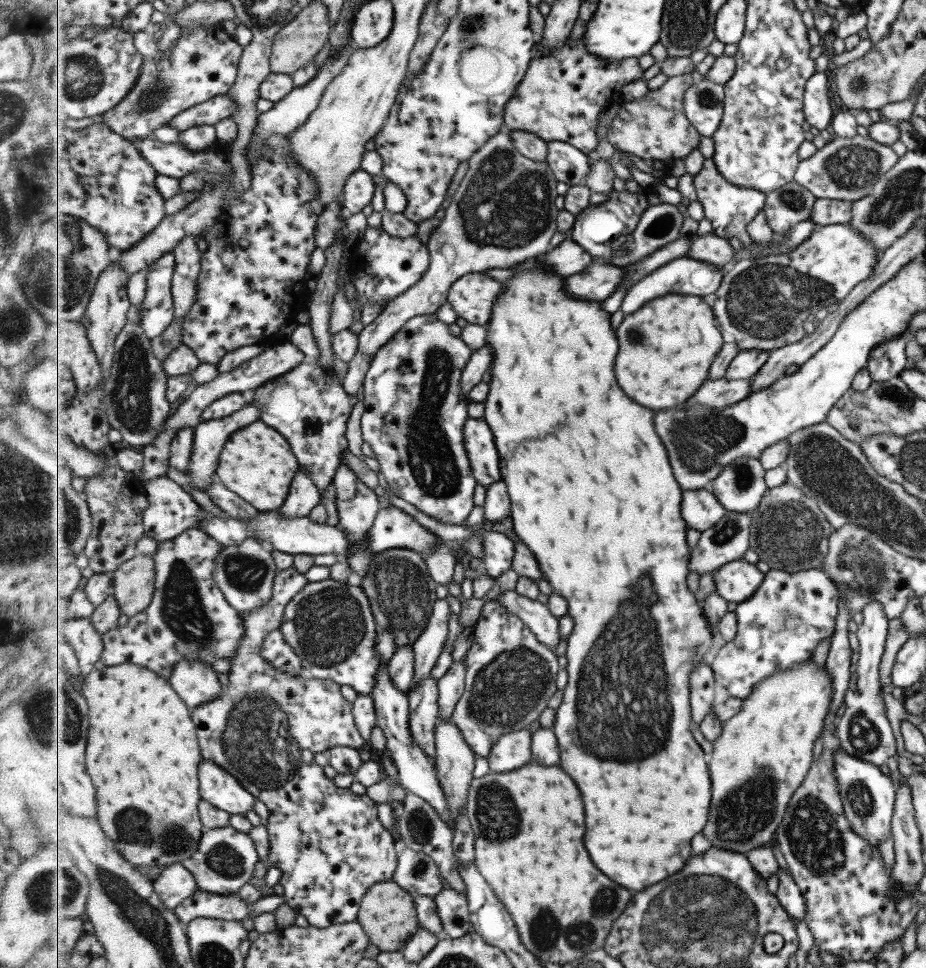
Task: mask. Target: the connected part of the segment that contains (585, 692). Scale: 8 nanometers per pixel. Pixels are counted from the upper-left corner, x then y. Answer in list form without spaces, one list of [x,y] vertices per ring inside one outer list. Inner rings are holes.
[[[540,256],[520,262],[518,265],[512,266],[512,269],[516,272],[515,278],[505,282],[507,284],[504,288],[505,294],[498,296],[498,299],[495,301],[494,312],[488,322],[488,335],[486,336],[485,344],[494,350],[494,361],[489,372],[492,375],[490,378],[491,392],[489,392],[489,398],[487,398],[487,402],[485,402],[487,406],[485,420],[487,420],[491,431],[493,431],[493,435],[495,435],[495,442],[498,446],[499,455],[502,458],[503,480],[508,486],[508,493],[510,494],[512,502],[511,518],[514,525],[514,532],[519,540],[527,544],[535,553],[538,563],[544,572],[545,579],[549,582],[553,592],[563,595],[569,601],[570,611],[568,613],[575,621],[573,632],[567,641],[567,653],[565,654],[567,656],[566,671],[568,672],[568,683],[564,689],[563,702],[561,706],[556,709],[556,721],[552,728],[557,735],[561,749],[559,766],[561,766],[563,770],[567,770],[567,774],[571,774],[571,776],[575,778],[575,782],[579,782],[579,788],[583,790],[583,798],[585,798],[585,802],[587,802],[587,850],[591,850],[591,858],[593,858],[595,866],[599,866],[599,870],[603,870],[609,878],[615,878],[615,882],[619,882],[621,886],[627,886],[629,890],[645,890],[645,888],[649,888],[651,884],[657,884],[657,882],[661,882],[661,880],[669,878],[671,874],[675,874],[675,872],[679,872],[679,870],[685,868],[687,860],[689,860],[691,854],[693,854],[689,842],[691,842],[699,832],[703,832],[705,826],[707,826],[707,822],[709,822],[709,808],[711,808],[710,765],[707,765],[707,762],[705,762],[705,752],[703,752],[703,748],[699,746],[699,742],[693,738],[691,728],[689,728],[689,726],[691,726],[691,720],[693,720],[692,704],[690,703],[690,676],[693,674],[693,670],[697,668],[696,666],[705,660],[703,654],[713,648],[713,630],[715,631],[715,627],[710,626],[701,602],[695,593],[693,595],[693,592],[689,590],[689,586],[687,586],[687,576],[689,576],[690,572],[691,546],[688,543],[689,539],[687,539],[687,534],[690,531],[689,526],[682,515],[684,490],[680,482],[675,480],[675,476],[673,476],[673,472],[671,472],[671,460],[669,460],[669,454],[667,454],[667,450],[665,450],[665,444],[663,444],[663,440],[659,438],[659,434],[655,432],[655,422],[653,422],[653,420],[655,420],[655,412],[649,410],[649,408],[645,408],[645,406],[641,406],[641,404],[637,404],[635,400],[631,400],[631,398],[621,390],[621,386],[619,386],[619,382],[617,382],[617,378],[615,378],[615,358],[617,358],[617,354],[619,354],[619,342],[617,342],[615,330],[613,330],[613,326],[611,326],[611,313],[603,308],[604,304],[601,301],[578,299],[570,292],[567,292],[565,284],[566,278],[548,271],[544,267],[544,262],[540,259]],[[569,420],[571,420],[571,434],[555,434],[555,432],[557,432],[557,426],[559,426],[559,424],[569,424]]]

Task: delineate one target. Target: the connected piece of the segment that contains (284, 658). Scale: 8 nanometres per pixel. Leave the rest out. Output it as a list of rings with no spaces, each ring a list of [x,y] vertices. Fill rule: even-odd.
[[[281,629],[274,630],[267,635],[262,644],[262,657],[277,670],[291,674],[291,677],[302,677],[304,673],[299,655],[287,642]]]

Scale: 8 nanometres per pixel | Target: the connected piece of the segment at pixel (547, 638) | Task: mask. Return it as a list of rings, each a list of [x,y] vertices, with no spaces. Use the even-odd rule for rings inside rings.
[[[516,589],[501,593],[497,599],[502,602],[503,606],[523,619],[543,646],[557,650],[562,639],[560,618],[551,612],[547,604],[521,596]]]

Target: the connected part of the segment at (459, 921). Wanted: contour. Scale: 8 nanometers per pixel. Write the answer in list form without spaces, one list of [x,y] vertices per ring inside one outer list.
[[[447,883],[447,888],[443,888],[434,900],[444,924],[444,936],[455,939],[473,932],[468,897],[465,893],[453,890]]]

